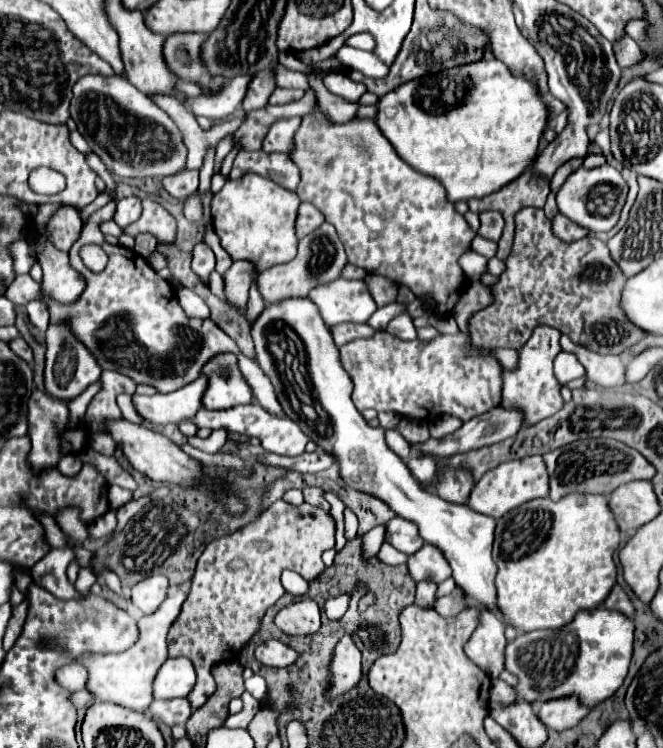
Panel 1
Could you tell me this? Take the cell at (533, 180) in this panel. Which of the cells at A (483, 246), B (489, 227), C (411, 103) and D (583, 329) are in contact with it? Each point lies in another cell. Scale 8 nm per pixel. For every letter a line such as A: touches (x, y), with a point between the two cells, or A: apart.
A: touches (497, 249)
B: touches (501, 215)
C: touches (499, 189)
D: touches (514, 226)

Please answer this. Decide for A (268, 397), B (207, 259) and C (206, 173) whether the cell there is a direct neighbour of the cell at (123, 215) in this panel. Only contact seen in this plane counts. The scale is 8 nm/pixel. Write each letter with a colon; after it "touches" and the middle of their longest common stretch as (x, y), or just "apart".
A: touches (115, 209)
B: apart
C: apart

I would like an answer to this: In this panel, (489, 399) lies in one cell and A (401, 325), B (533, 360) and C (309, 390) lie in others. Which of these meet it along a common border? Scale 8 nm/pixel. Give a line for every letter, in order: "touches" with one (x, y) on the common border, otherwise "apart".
A: touches (399, 337)
B: touches (500, 386)
C: touches (351, 381)

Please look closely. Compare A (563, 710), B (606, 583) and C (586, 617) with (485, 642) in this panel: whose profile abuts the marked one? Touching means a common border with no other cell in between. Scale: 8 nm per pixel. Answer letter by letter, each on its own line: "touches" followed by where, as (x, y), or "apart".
A: apart
B: touches (502, 620)
C: touches (504, 655)

